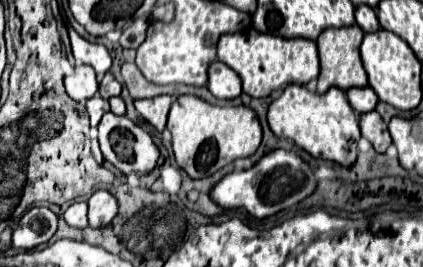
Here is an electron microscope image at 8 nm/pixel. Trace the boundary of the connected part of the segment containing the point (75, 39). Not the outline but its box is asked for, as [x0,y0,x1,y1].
[65,22,113,80]

